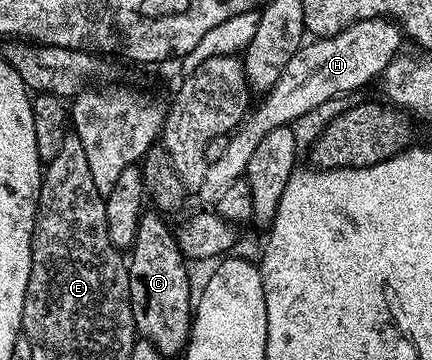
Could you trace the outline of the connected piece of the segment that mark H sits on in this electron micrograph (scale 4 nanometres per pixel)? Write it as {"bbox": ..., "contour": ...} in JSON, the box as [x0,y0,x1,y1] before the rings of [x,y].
{"bbox":[198,17,403,205],"contour":[[[386,17],[358,20],[357,23],[351,24],[348,28],[342,28],[340,32],[332,36],[308,39],[303,47],[297,50],[297,54],[293,54],[289,58],[289,63],[285,65],[285,70],[281,70],[281,78],[277,78],[277,82],[260,99],[263,101],[260,104],[258,101],[243,117],[243,123],[227,136],[225,151],[217,157],[217,162],[208,164],[205,170],[205,182],[198,190],[198,199],[201,198],[207,203],[204,205],[214,205],[215,201],[219,199],[219,195],[233,181],[244,179],[249,166],[249,154],[253,154],[253,150],[257,150],[258,144],[261,143],[261,138],[265,138],[265,134],[269,134],[269,130],[294,125],[296,123],[294,120],[299,120],[302,116],[307,116],[310,112],[317,111],[322,104],[329,103],[334,96],[343,96],[346,92],[359,90],[373,78],[378,79],[384,69],[400,53],[402,49],[400,48],[401,42],[403,43],[402,29],[394,21]]]}

